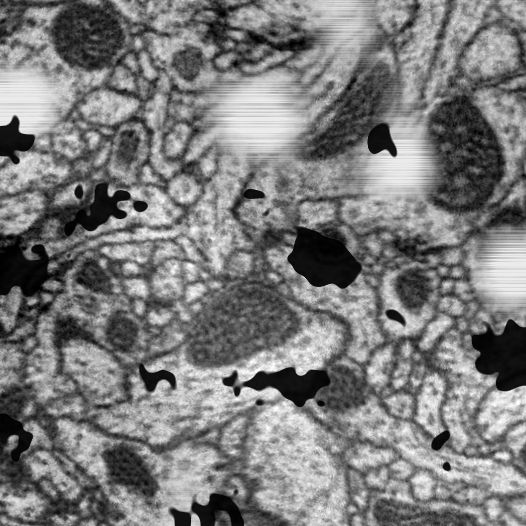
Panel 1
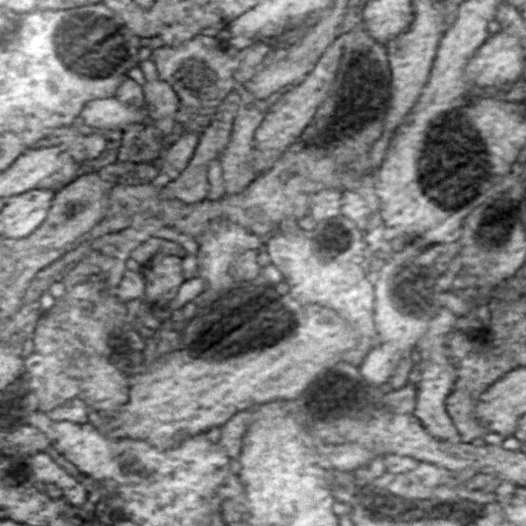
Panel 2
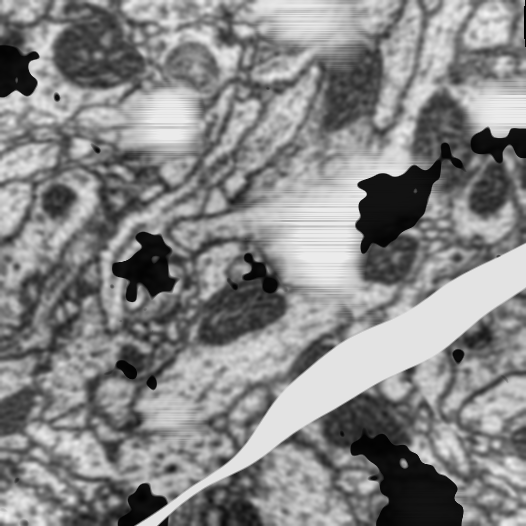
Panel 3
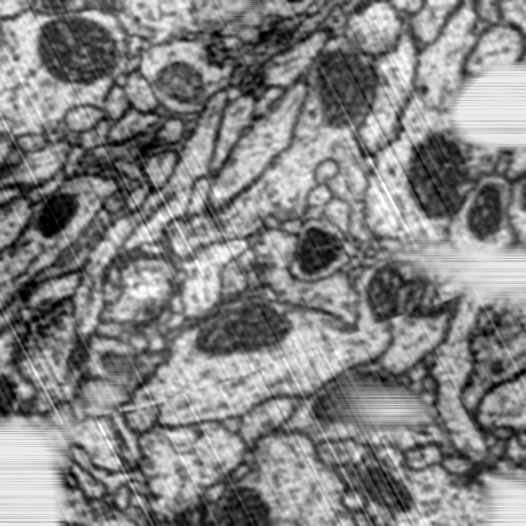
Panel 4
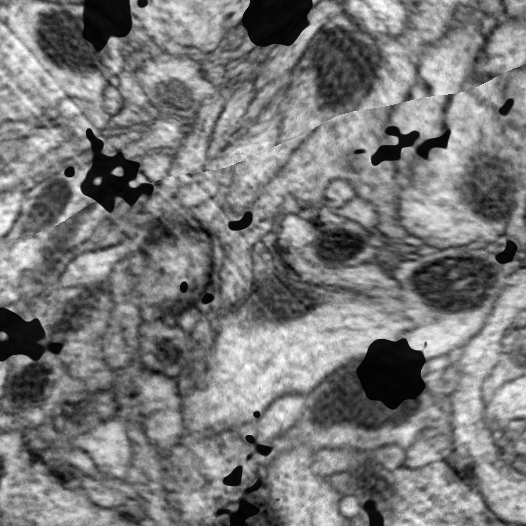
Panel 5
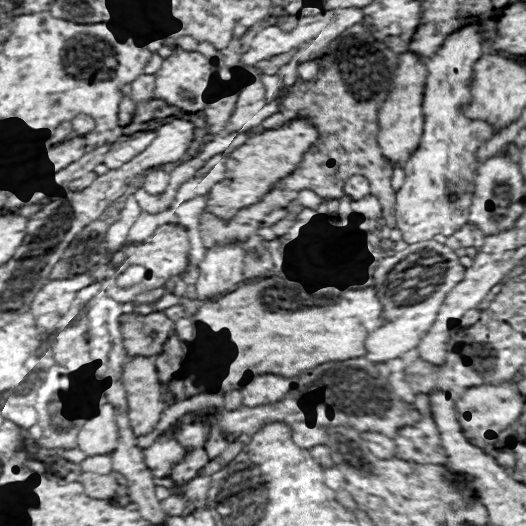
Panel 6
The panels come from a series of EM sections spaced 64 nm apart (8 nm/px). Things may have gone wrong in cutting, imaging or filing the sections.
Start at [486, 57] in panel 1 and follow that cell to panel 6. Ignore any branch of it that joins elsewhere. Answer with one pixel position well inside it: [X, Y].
[525, 24]

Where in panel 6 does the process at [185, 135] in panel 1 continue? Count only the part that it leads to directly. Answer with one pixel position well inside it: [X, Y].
[156, 181]

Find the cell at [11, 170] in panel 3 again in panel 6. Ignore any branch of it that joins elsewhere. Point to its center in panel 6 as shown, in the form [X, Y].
[59, 158]

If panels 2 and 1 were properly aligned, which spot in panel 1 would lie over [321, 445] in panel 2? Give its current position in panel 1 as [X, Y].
[334, 444]

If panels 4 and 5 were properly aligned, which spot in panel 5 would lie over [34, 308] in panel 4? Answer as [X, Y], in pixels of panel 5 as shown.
[69, 287]

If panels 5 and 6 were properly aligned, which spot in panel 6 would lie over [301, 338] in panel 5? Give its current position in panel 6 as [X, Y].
[285, 334]

